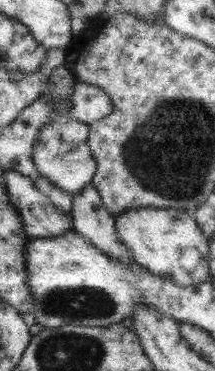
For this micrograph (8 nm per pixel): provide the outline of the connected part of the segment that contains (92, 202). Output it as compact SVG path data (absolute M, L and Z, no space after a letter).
M89 182L83 190L73 194L72 197L73 203L70 213L73 219L72 230L93 243L93 246L99 247L99 251L103 251L111 259L125 263L127 267L136 263L131 251L118 237L115 227L116 218L103 204L99 191L93 186L93 182Z

